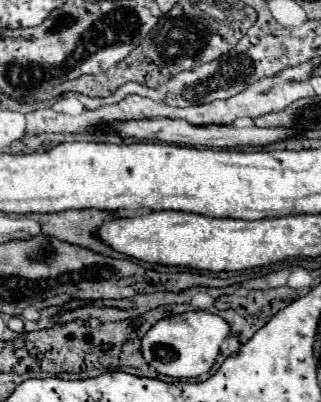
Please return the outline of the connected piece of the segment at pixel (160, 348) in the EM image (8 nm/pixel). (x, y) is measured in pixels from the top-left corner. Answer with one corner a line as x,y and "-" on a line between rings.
184,312
176,314
164,320
158,320
142,338
142,356
148,362
150,368
154,368
158,374
172,376
178,380
198,378
206,374
220,352
220,344
228,336
230,328
228,324
218,318
216,314
208,312

